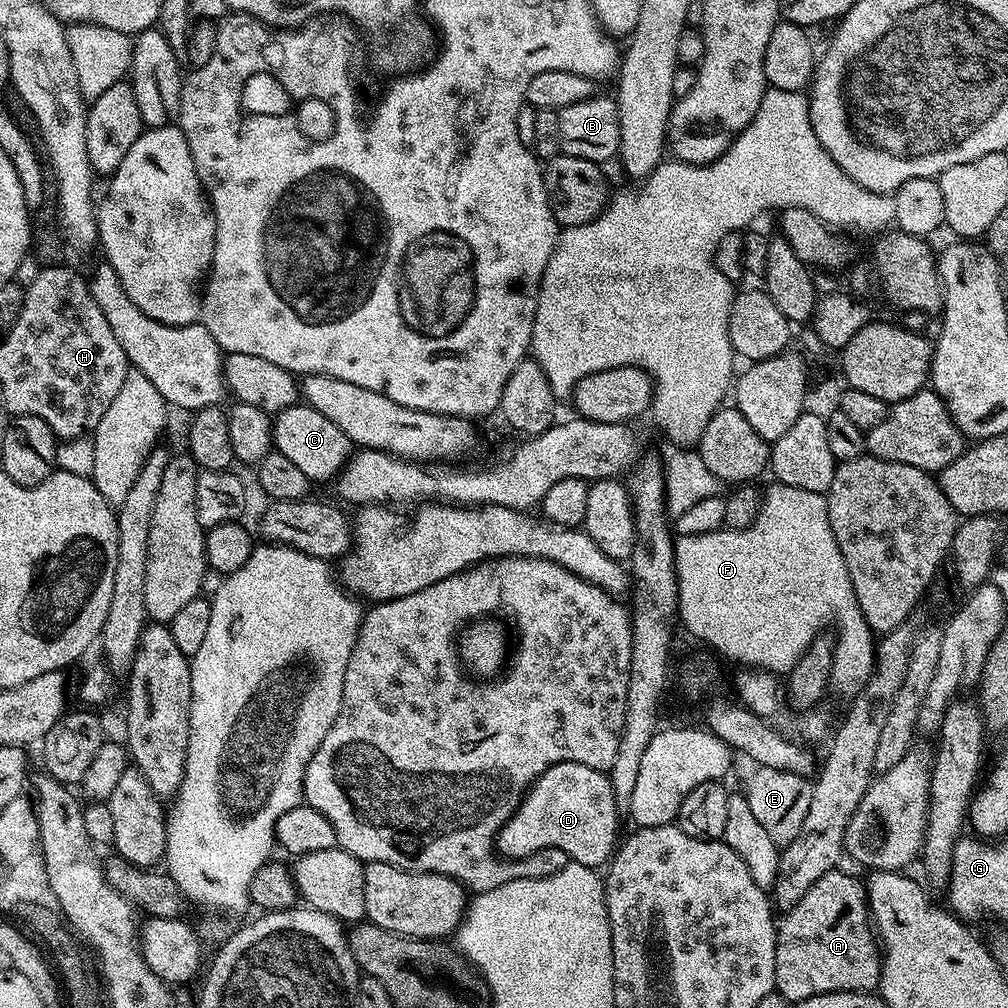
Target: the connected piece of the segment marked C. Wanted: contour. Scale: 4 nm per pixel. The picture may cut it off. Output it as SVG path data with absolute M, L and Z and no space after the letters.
M297 402L294 406L275 413L272 422L272 443L275 451L286 454L286 458L296 463L302 469L302 474L306 474L306 478L313 482L328 479L331 481L339 476L345 464L354 455L354 445L350 438L346 438L346 434L342 434L342 430L338 430L338 426L330 422L330 418L318 414L318 410L303 402Z

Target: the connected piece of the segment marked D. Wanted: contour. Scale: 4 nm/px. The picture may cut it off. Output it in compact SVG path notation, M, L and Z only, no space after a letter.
M558 762L546 769L532 783L532 787L517 806L515 814L502 826L502 830L496 835L496 852L501 857L513 861L521 860L523 856L529 856L538 850L557 848L565 852L571 863L599 869L611 861L618 847L618 837L621 835L620 816L622 809L616 804L614 786L610 786L607 772L582 766L582 762Z

